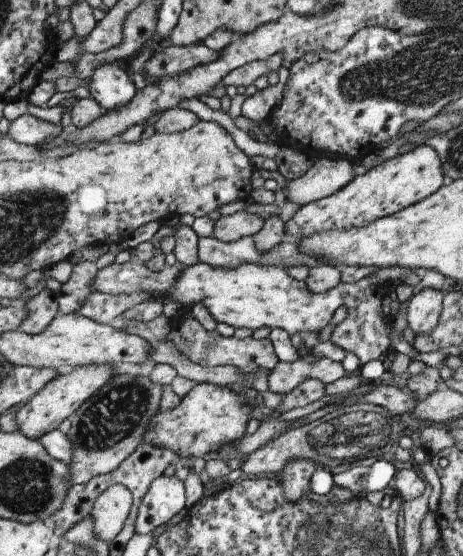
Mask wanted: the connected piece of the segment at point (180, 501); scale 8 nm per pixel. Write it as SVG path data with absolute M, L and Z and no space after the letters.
M176 475L156 477L141 500L135 532L150 535L158 526L167 524L171 518L186 508L184 481Z

